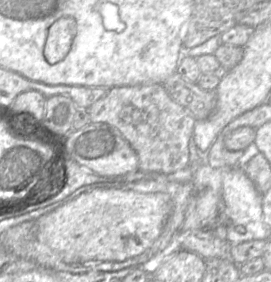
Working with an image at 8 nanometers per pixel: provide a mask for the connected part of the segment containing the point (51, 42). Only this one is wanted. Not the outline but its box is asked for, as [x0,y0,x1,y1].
[43,17,75,64]

